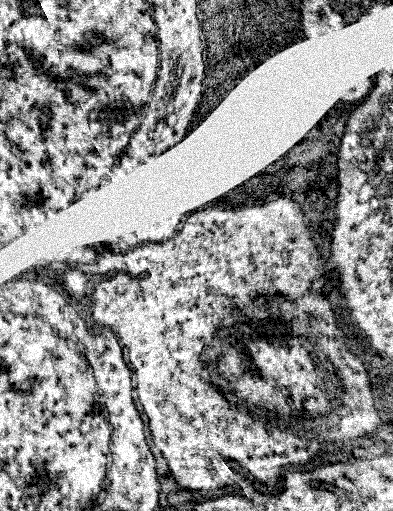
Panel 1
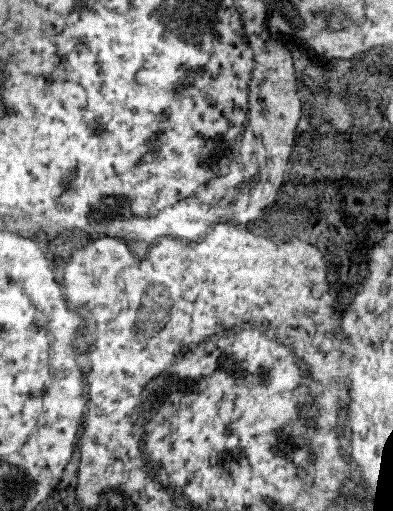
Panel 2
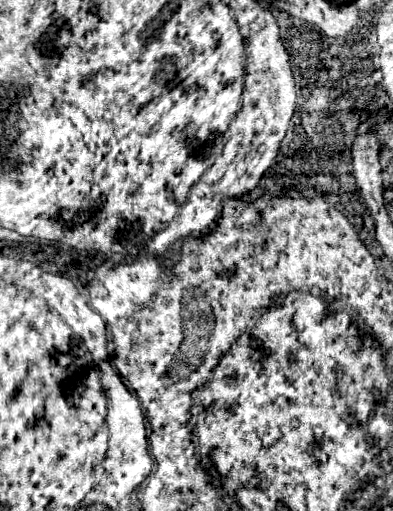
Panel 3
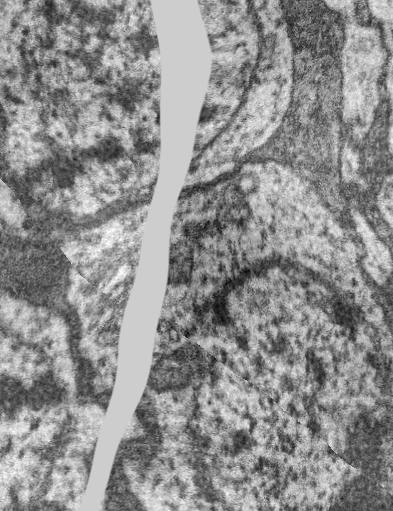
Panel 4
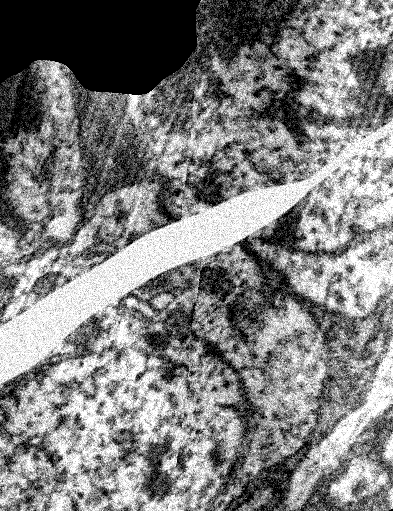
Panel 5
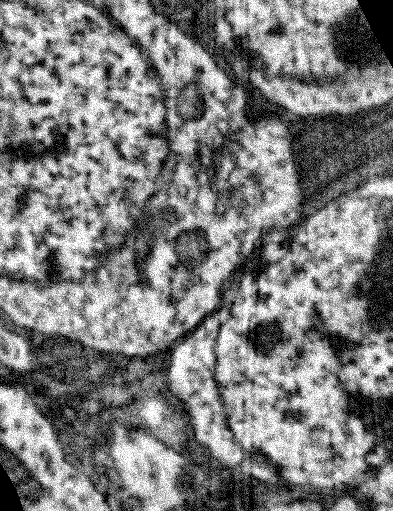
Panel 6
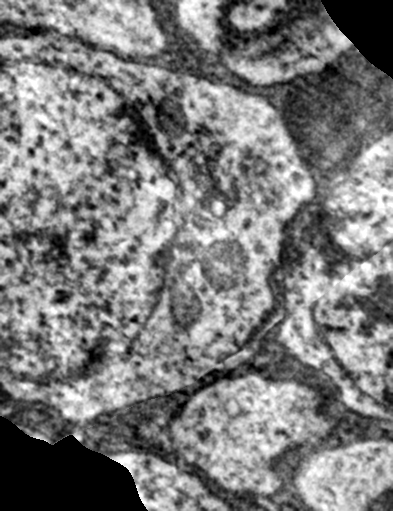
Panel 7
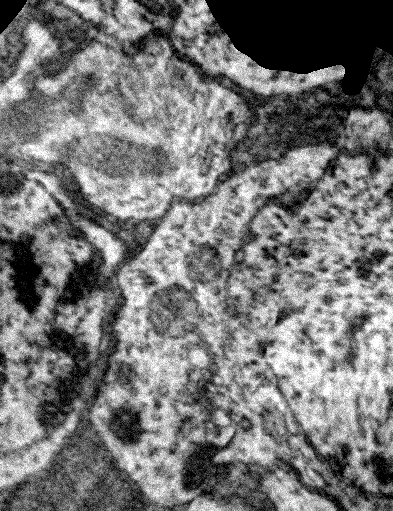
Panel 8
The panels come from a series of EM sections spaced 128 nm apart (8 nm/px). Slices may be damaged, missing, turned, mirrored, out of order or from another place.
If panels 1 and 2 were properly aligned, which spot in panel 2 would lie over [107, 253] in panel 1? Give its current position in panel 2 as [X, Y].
[107, 219]

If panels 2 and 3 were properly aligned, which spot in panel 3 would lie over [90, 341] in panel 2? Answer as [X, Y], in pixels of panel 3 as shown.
[139, 368]

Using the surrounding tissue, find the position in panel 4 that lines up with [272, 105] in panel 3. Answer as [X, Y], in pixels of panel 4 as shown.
[278, 87]

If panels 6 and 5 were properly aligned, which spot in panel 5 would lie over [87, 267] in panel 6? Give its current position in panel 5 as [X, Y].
[237, 378]

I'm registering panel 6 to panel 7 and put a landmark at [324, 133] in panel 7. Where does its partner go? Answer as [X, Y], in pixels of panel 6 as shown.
[331, 162]

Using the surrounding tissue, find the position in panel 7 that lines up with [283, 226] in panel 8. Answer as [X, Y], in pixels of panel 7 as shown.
[102, 342]

